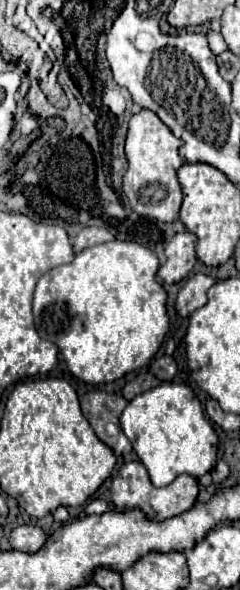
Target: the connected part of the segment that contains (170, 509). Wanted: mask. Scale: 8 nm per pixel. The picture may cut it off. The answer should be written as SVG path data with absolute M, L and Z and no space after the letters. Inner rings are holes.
M127 462L119 468L119 472L113 476L111 482L111 496L113 496L113 504L119 512L127 512L127 510L141 510L149 520L153 522L161 522L173 516L179 516L183 512L187 512L189 508L193 508L195 498L197 498L199 486L197 480L193 476L181 474L177 476L171 484L163 486L163 488L155 488L147 476L147 470L141 462Z

